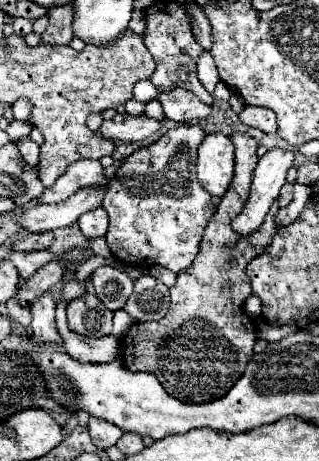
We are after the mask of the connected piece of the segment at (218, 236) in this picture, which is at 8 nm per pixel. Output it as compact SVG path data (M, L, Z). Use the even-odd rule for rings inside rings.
M232 133L230 139L236 147L234 179L206 225L196 259L186 271L178 273L178 281L170 289L170 311L160 321L134 323L122 339L122 359L126 369L154 373L166 393L182 403L208 403L220 399L242 377L254 355L252 347L256 343L254 323L242 307L252 293L250 281L244 273L250 257L264 251L264 247L258 247L252 241L270 241L276 235L274 217L278 213L278 203L270 207L266 221L250 239L240 241L232 231L230 223L246 205L248 187L258 165L258 141L248 133Z

